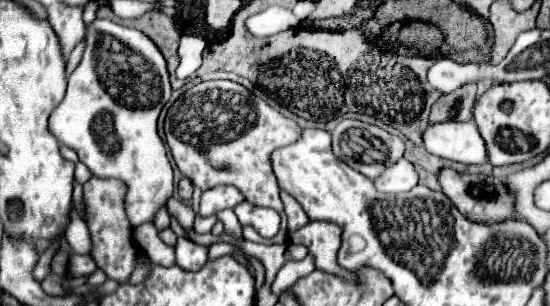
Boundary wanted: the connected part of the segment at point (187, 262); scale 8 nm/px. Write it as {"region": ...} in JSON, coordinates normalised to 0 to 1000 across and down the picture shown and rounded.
{"region":[[[322,781],[318,827],[322,866],[336,886],[362,886],[376,859],[376,807],[358,801],[344,781]]]}

